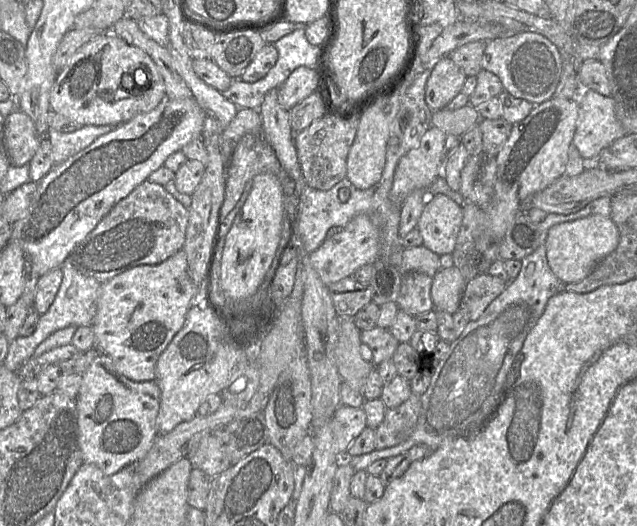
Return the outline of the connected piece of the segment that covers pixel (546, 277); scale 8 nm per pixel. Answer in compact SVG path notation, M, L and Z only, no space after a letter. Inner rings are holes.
M604 196L591 201L575 213L547 214L539 223L540 245L521 260L522 267L517 278L507 284L506 289L478 320L468 322L462 334L449 345L448 352L438 362L428 389L420 397L421 412L411 436L396 446L349 457L349 464L355 471L366 470L376 460L406 453L418 444L425 444L436 450L448 440L475 435L487 425L505 398L508 374L527 335L544 313L550 298L558 293L558 286L562 283L551 271L546 258L545 244L549 229L559 223L593 215L610 217L611 202L612 196Z

